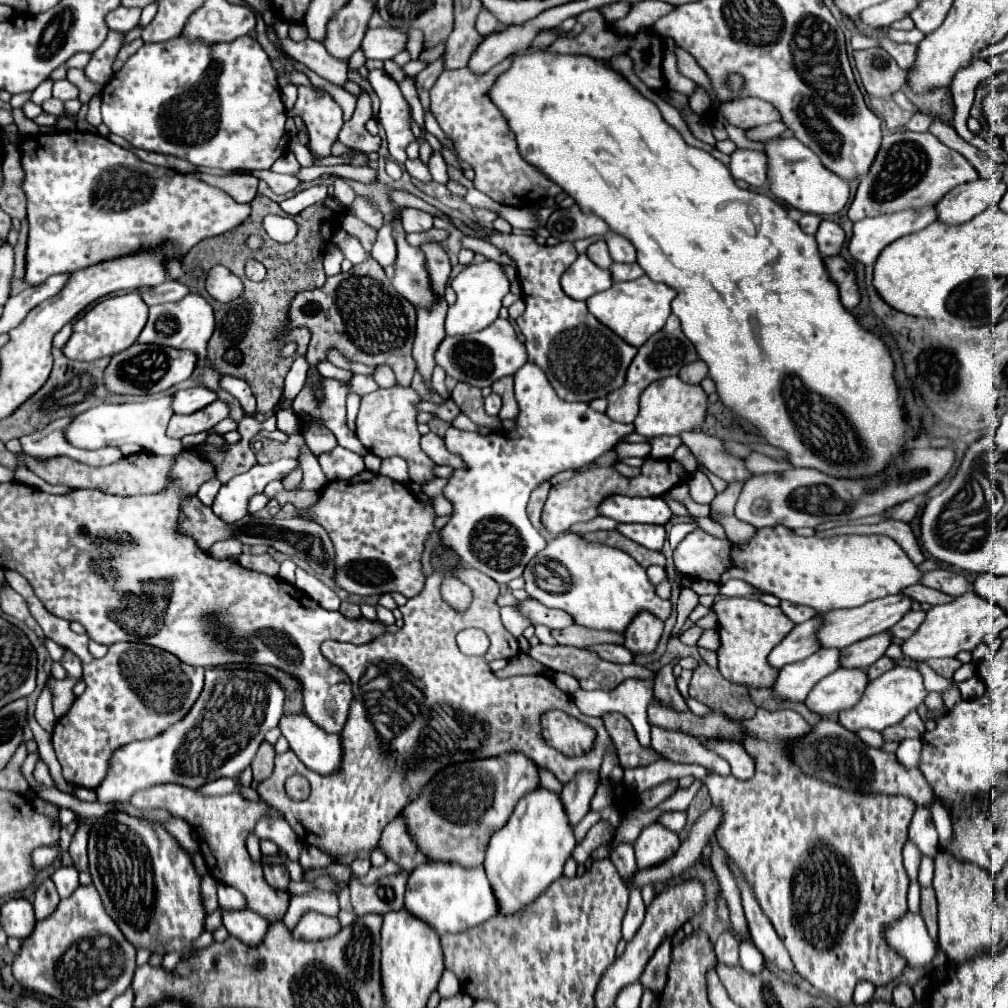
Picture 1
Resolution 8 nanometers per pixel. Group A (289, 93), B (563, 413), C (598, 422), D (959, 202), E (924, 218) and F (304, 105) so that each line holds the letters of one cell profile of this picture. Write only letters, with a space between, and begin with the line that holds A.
A
B C
D
E
F

